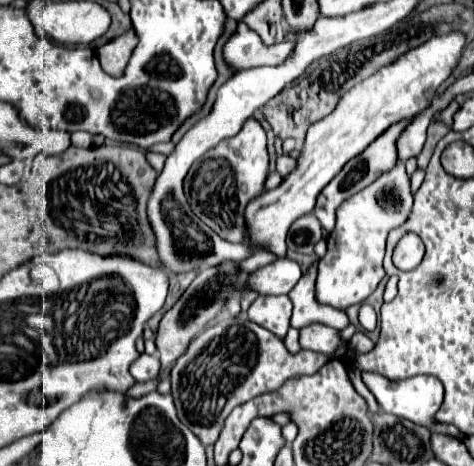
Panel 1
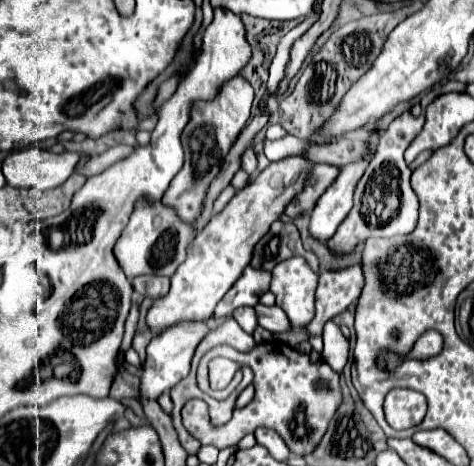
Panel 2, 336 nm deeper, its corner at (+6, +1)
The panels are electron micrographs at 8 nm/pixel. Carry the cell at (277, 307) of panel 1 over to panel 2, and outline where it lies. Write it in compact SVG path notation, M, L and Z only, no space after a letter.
M241 307L233 311L233 319L241 325L241 329L245 329L247 333L253 333L253 329L257 327L257 317L253 313L253 307Z

